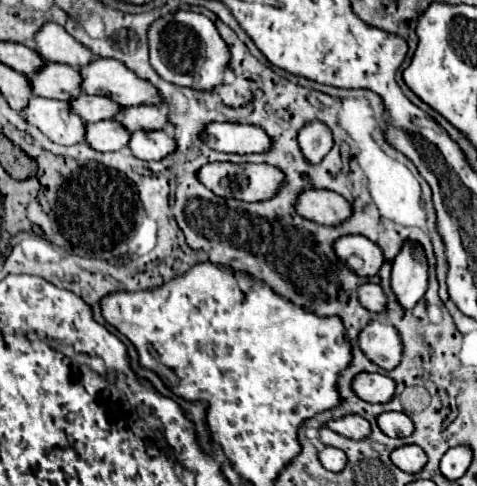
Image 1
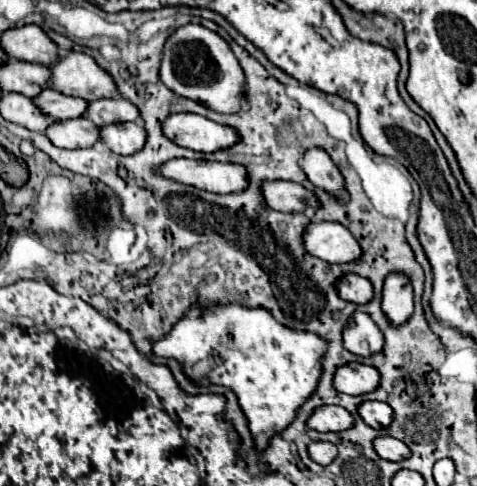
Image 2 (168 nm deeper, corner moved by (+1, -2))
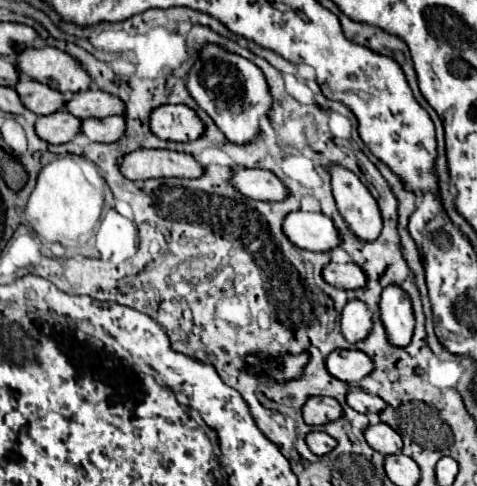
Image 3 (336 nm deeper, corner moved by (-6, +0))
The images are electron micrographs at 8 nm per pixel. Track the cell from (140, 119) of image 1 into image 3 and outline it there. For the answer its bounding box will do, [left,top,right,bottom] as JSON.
[66,88,126,120]

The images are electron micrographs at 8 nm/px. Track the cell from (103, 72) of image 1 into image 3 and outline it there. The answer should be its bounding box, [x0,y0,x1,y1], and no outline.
[16,46,92,94]

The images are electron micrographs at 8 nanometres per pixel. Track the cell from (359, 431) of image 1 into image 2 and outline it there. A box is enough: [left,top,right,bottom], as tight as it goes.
[307,406,353,432]

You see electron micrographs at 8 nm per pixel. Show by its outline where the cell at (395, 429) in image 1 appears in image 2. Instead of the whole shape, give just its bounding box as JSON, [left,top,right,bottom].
[357,400,393,430]

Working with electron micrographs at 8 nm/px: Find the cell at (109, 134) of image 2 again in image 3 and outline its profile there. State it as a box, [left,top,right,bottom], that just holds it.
[82,116,126,142]

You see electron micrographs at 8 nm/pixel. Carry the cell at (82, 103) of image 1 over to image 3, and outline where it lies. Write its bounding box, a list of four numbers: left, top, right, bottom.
[16,74,68,116]

